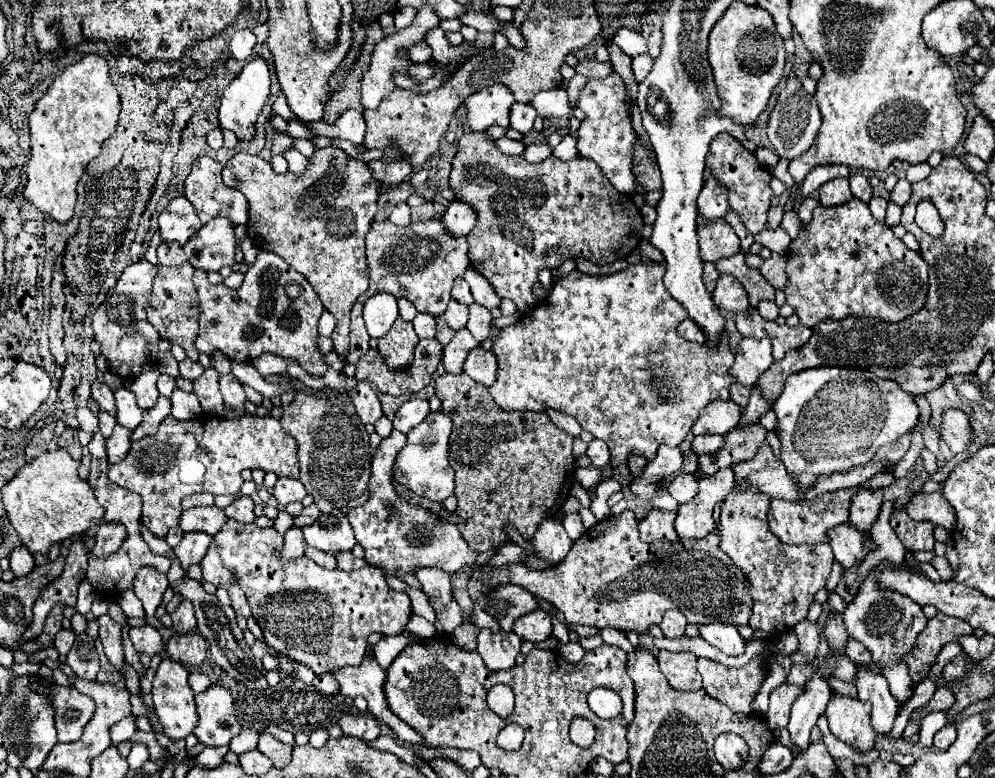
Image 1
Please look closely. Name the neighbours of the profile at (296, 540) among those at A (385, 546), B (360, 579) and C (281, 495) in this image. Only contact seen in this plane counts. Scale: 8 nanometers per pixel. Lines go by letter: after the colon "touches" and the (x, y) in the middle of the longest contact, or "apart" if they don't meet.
A: apart
B: touches (284, 558)
C: apart

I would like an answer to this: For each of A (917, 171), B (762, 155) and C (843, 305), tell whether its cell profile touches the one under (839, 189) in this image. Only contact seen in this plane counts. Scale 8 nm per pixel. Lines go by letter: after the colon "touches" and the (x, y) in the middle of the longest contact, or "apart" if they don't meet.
A: apart
B: apart
C: touches (836, 204)

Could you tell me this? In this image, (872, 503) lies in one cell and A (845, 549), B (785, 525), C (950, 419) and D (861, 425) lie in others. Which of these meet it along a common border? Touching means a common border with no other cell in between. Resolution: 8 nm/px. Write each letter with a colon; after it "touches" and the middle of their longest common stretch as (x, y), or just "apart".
A: touches (858, 528)
B: touches (857, 494)
C: apart
D: apart

